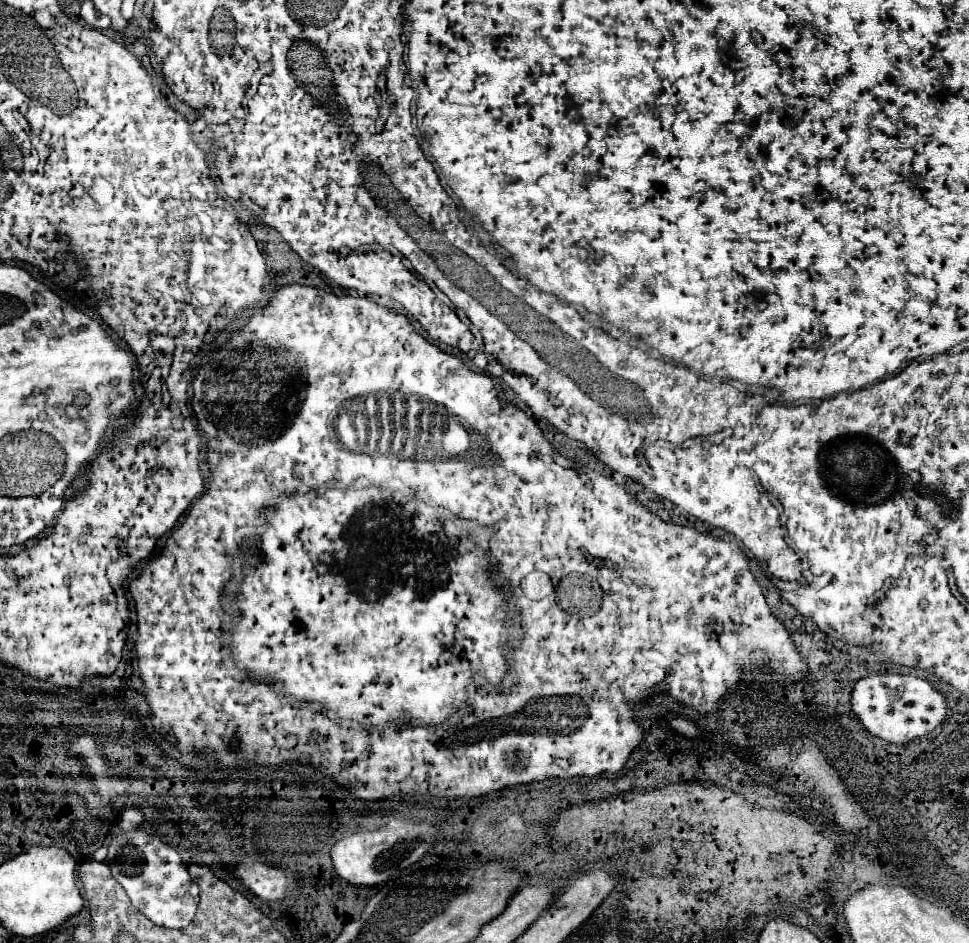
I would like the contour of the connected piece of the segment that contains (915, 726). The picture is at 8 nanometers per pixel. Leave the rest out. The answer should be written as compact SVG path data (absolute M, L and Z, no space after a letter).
M870 675L860 679L852 691L852 709L874 737L896 745L932 733L946 717L944 697L928 681L914 675Z

